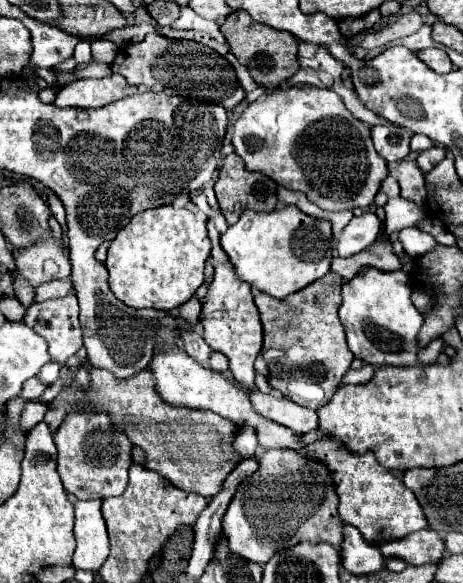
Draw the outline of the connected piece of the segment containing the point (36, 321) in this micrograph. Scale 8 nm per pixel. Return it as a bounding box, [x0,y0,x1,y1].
[23,294,83,364]

